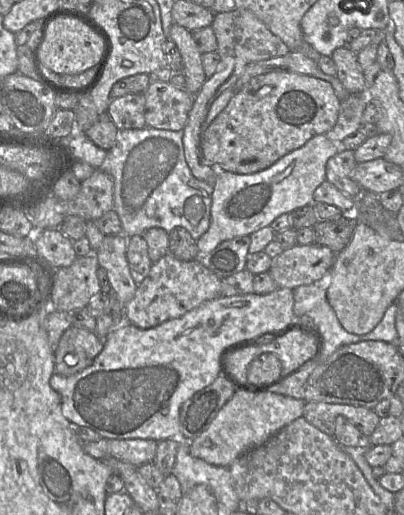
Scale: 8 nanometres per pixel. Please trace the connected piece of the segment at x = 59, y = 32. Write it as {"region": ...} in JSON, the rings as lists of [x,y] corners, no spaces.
{"region":[[[60,17],[48,25],[38,56],[41,66],[59,74],[58,77],[77,78],[94,69],[102,52],[103,40],[89,26],[74,18]]]}

